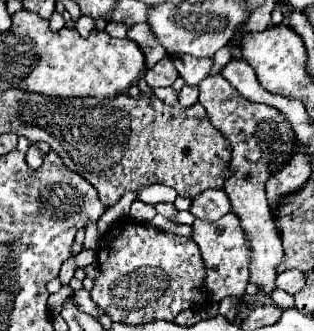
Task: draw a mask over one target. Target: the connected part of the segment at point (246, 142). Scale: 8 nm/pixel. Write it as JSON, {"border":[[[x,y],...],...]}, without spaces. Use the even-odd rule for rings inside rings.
{"border":[[[220,74],[206,76],[200,84],[200,104],[206,108],[208,118],[214,128],[222,132],[222,136],[228,140],[232,154],[228,160],[228,172],[230,176],[224,182],[224,192],[230,198],[234,214],[240,218],[244,232],[248,232],[250,244],[252,244],[252,264],[250,264],[250,282],[256,284],[262,292],[262,296],[270,298],[276,284],[276,266],[284,258],[284,248],[280,234],[276,226],[272,224],[272,214],[266,202],[266,182],[272,178],[272,174],[278,168],[284,168],[288,160],[292,158],[298,138],[294,134],[292,124],[288,124],[288,118],[266,104],[254,104],[244,100],[236,88],[228,84]]]}

